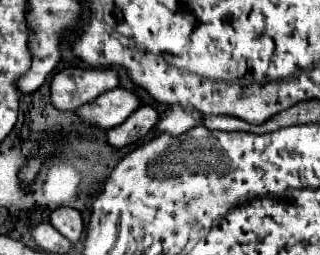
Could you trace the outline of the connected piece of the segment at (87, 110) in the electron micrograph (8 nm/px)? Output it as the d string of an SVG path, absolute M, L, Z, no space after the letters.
M113 88L97 96L97 100L81 106L77 112L91 124L97 124L101 128L115 128L123 124L139 106L141 100L131 90Z

